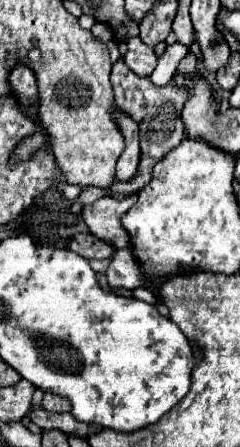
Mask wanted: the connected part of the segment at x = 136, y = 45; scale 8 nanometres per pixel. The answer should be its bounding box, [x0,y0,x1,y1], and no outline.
[124,39,156,75]

